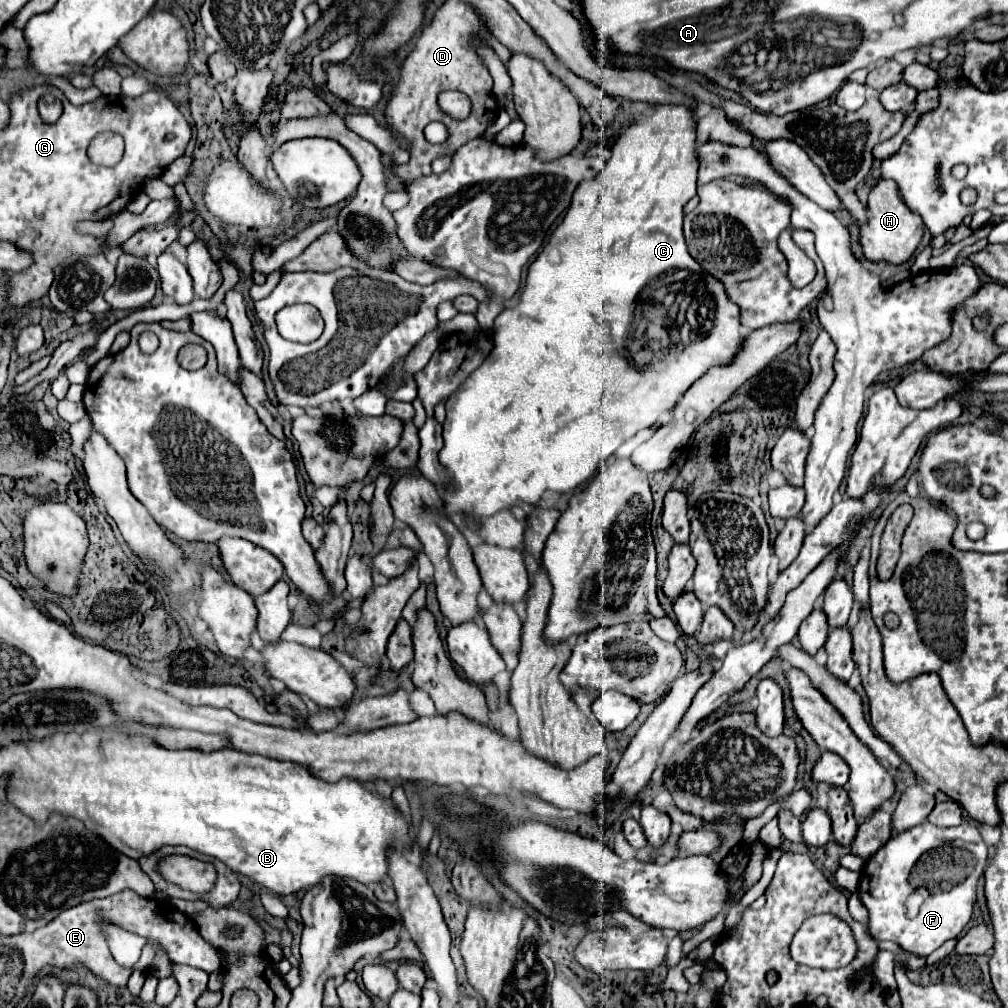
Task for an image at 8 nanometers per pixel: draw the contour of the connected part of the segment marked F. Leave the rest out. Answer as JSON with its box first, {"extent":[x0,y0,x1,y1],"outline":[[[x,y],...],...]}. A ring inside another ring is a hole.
{"extent":[858,822,988,956],"outline":[[[930,822],[918,824],[900,836],[890,838],[862,868],[858,896],[870,914],[870,932],[874,938],[892,940],[914,956],[930,956],[946,940],[958,938],[962,928],[970,922],[978,880],[984,874],[988,860],[988,846],[984,844],[974,824],[960,824],[956,828],[940,828]]]}

